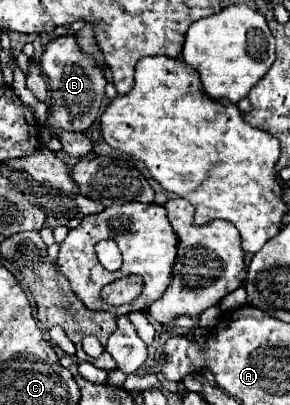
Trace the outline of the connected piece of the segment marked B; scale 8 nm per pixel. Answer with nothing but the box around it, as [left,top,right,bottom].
[38,34,108,132]

